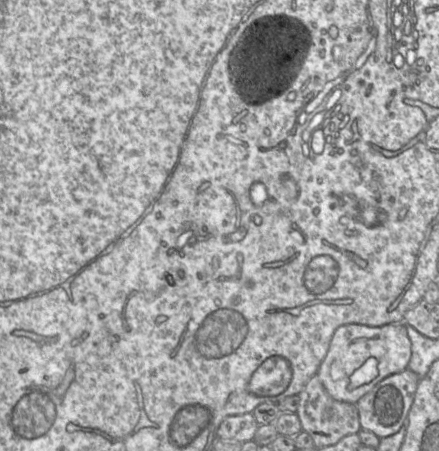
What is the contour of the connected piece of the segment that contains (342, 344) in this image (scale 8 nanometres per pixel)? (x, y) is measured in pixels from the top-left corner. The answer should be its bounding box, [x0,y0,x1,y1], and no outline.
[316,322,411,404]

